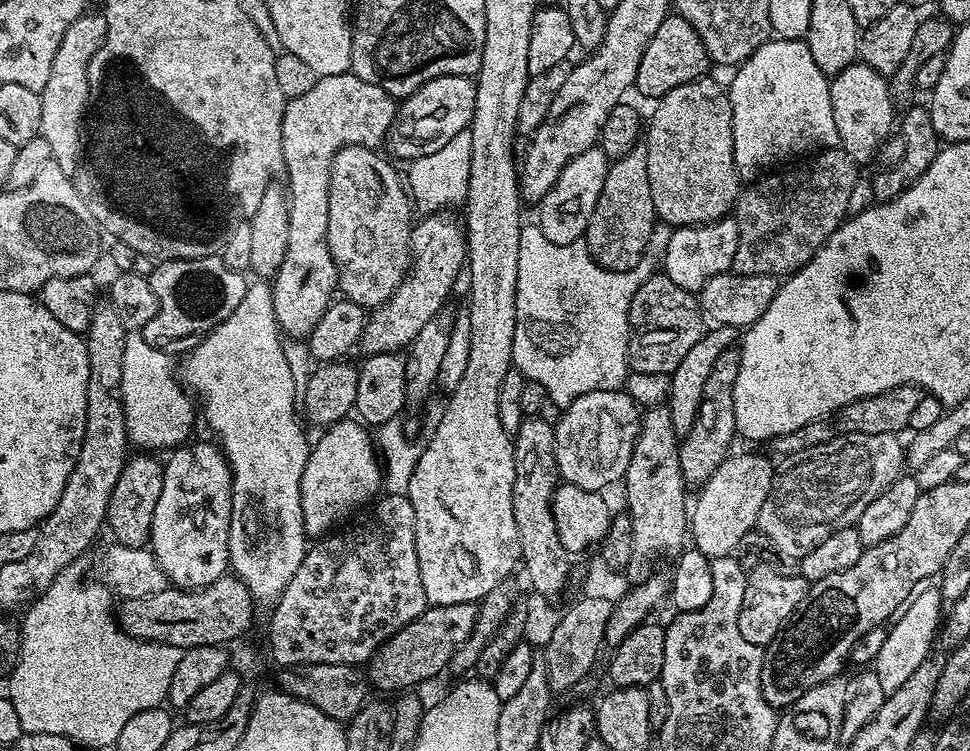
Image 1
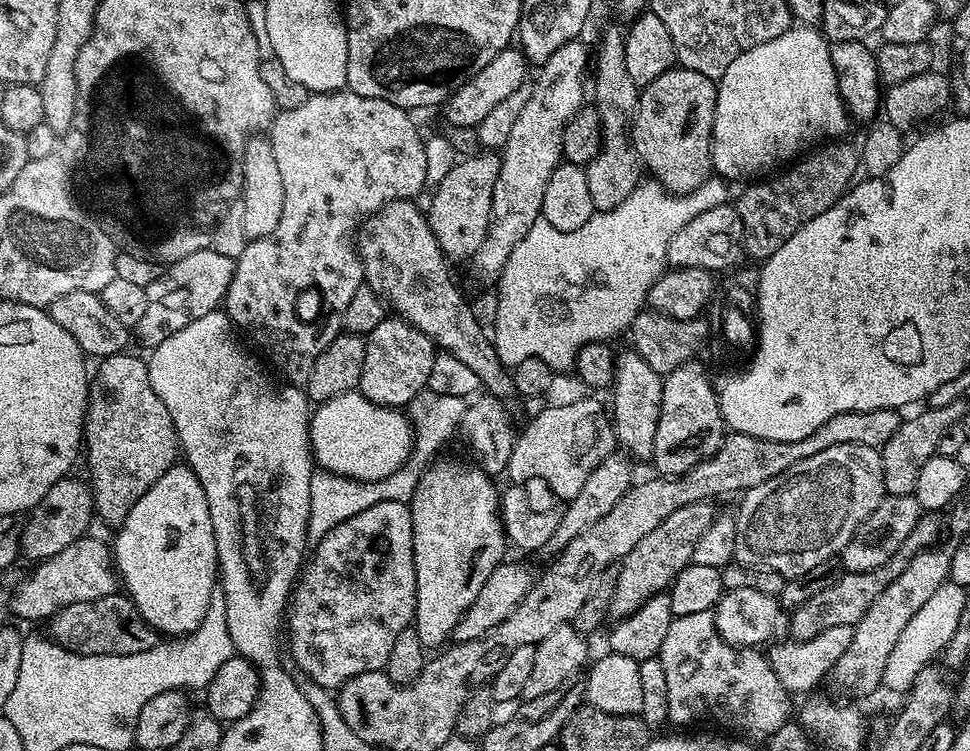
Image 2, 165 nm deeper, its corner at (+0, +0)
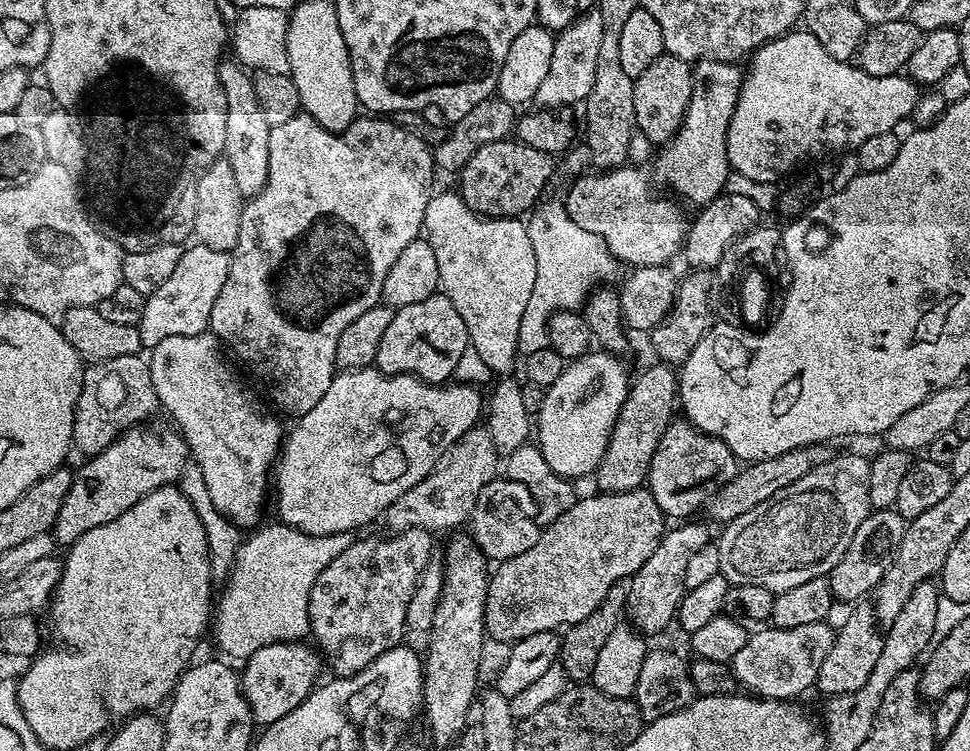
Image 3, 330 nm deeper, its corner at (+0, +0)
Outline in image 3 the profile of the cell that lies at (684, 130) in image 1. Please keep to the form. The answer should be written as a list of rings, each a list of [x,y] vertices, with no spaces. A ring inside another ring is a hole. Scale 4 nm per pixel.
[[[663,55],[632,81],[634,86],[634,118],[639,135],[649,145],[663,146],[675,136],[682,126],[692,97],[693,65],[682,58]]]

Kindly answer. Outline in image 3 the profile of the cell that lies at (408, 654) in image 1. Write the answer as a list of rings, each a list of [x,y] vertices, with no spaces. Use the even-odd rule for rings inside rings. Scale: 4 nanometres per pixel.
[[[641,486],[622,493],[601,491],[595,495],[588,496],[585,500],[584,497],[577,499],[576,504],[570,506],[570,510],[566,510],[566,514],[562,514],[562,518],[558,518],[553,524],[547,525],[541,531],[538,542],[534,542],[534,546],[522,550],[522,554],[514,554],[514,558],[501,560],[495,565],[488,581],[486,610],[484,611],[484,630],[489,641],[501,640],[504,646],[511,646],[517,640],[530,638],[530,634],[556,632],[582,622],[582,618],[586,618],[586,614],[594,614],[594,610],[603,602],[606,594],[610,594],[610,586],[627,581],[635,572],[642,570],[642,562],[646,562],[646,558],[650,558],[650,554],[654,554],[654,546],[658,546],[658,542],[664,537],[666,531],[666,517],[664,511],[658,506],[658,502],[654,502],[654,494],[649,492],[647,487]]]

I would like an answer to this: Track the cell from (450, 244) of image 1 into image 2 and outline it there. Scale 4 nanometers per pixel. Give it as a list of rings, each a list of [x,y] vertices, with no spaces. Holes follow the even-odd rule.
[[[484,150],[479,153],[481,156],[468,156],[457,159],[456,165],[442,178],[440,184],[435,185],[432,201],[426,207],[428,225],[438,242],[438,246],[443,250],[445,257],[449,261],[467,261],[482,246],[482,238],[486,238],[486,230],[490,226],[490,206],[494,198],[494,178],[498,178],[500,169],[500,158],[495,151]]]

